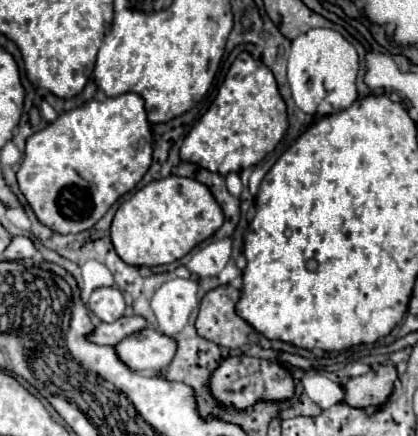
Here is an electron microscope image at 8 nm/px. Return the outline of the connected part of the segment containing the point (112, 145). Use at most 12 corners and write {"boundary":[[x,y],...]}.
{"boundary":[[139,94],[27,138],[19,190],[57,234],[89,230],[151,166]]}

